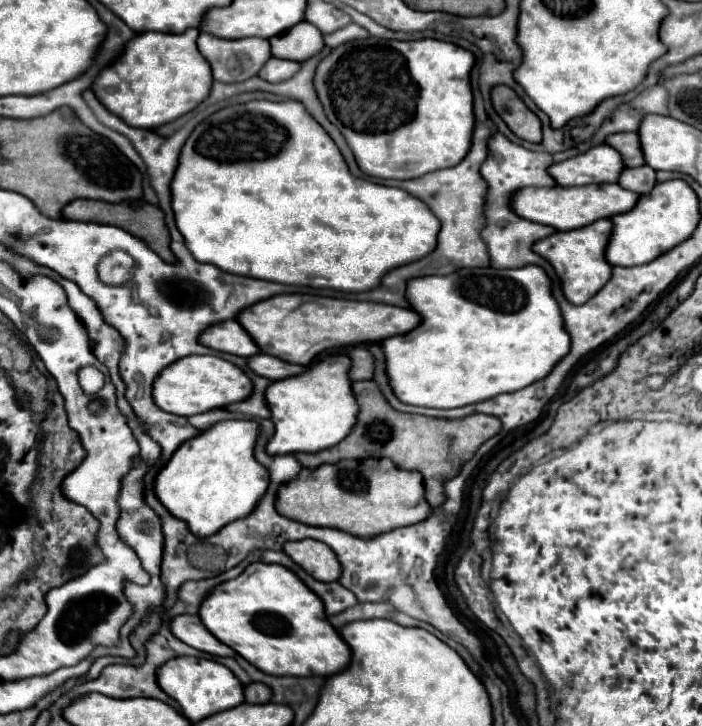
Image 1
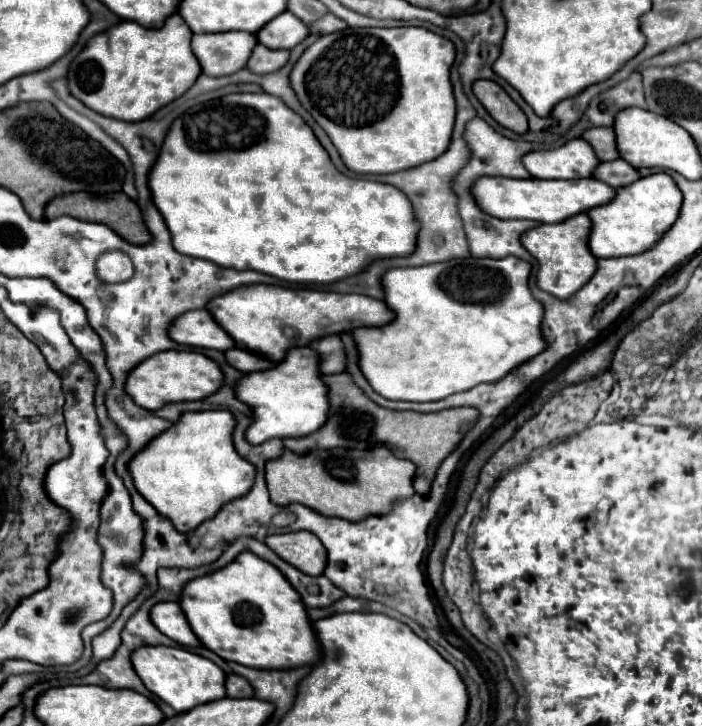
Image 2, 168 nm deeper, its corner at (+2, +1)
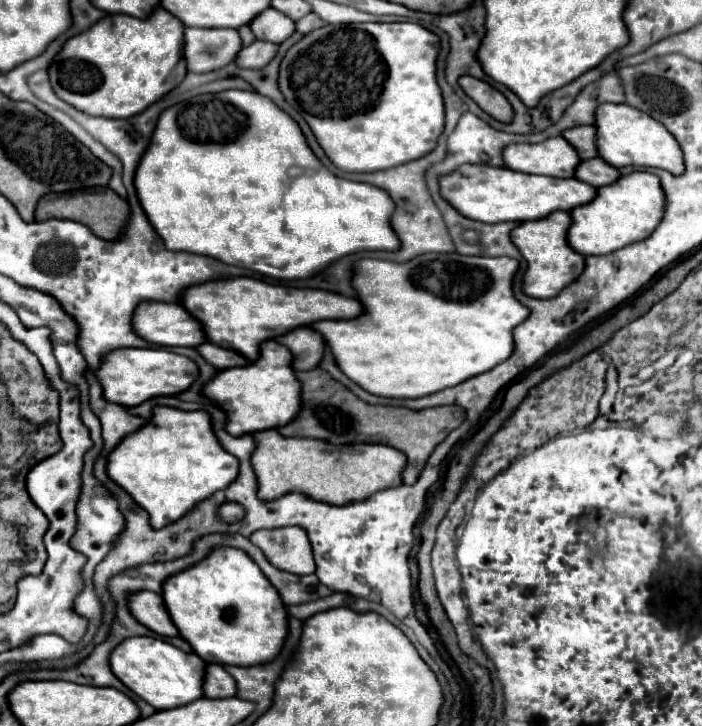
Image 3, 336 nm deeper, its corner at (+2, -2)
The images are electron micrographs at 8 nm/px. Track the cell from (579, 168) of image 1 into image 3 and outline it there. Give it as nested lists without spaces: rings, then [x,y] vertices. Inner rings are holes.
[[[554,136],[540,144],[508,144],[504,164],[526,174],[572,178],[580,158],[562,136]]]

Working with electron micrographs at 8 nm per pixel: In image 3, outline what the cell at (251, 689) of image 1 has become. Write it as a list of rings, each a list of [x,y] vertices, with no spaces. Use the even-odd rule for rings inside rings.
[[[206,664],[204,672],[204,696],[206,698],[230,698],[236,696],[236,682],[220,664]]]

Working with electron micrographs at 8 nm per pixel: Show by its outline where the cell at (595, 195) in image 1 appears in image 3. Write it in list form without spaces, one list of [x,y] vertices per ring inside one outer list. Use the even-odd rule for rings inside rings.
[[[462,164],[448,176],[440,176],[440,196],[448,198],[448,204],[452,204],[452,208],[456,208],[464,218],[496,224],[506,218],[524,222],[546,218],[556,210],[568,212],[576,206],[588,204],[596,196],[596,188],[576,178],[560,180],[522,174],[510,168],[492,168],[486,164]]]

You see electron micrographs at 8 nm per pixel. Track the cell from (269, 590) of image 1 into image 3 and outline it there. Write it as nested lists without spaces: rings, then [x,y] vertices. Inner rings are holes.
[[[212,548],[194,568],[168,576],[162,598],[180,636],[204,662],[266,664],[282,650],[288,634],[286,608],[278,592],[240,548]]]

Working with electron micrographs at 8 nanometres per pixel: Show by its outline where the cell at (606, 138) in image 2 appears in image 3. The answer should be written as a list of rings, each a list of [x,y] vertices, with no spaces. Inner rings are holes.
[[[574,126],[562,132],[562,138],[568,140],[568,144],[572,144],[572,148],[576,148],[580,160],[588,160],[588,158],[596,158],[596,128],[594,126]]]

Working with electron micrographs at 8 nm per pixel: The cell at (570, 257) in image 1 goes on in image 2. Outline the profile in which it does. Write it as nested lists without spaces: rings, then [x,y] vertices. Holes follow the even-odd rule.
[[[580,213],[576,217],[570,217],[568,221],[556,225],[540,225],[522,235],[522,245],[538,261],[538,287],[542,291],[558,299],[570,299],[592,279],[592,275],[598,269],[598,259],[592,255],[588,247],[586,233],[590,233],[590,229],[590,217],[586,213]]]

